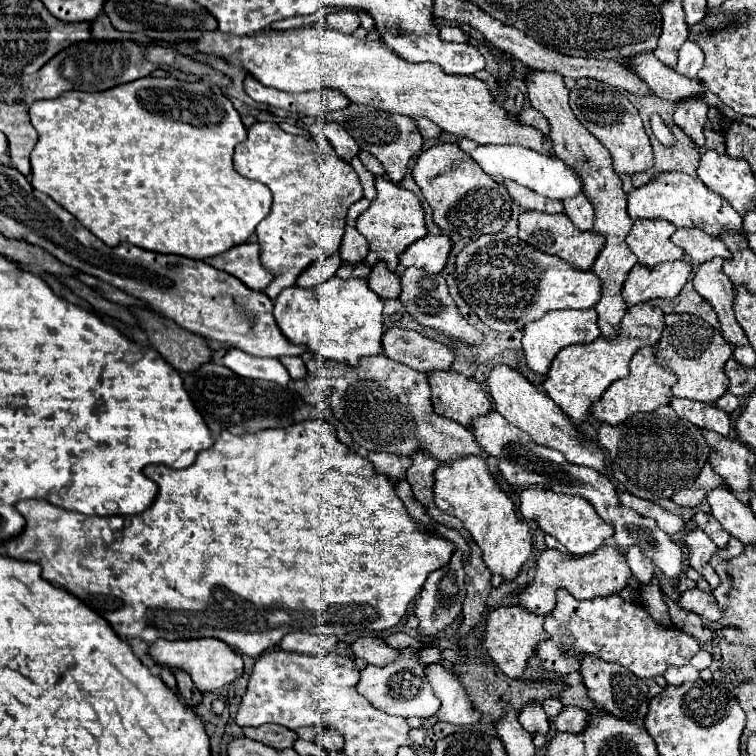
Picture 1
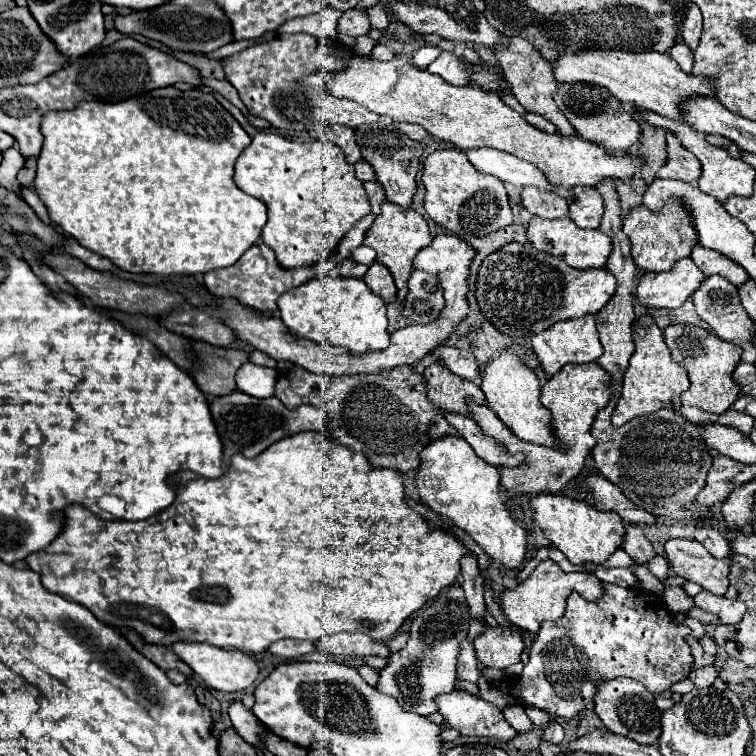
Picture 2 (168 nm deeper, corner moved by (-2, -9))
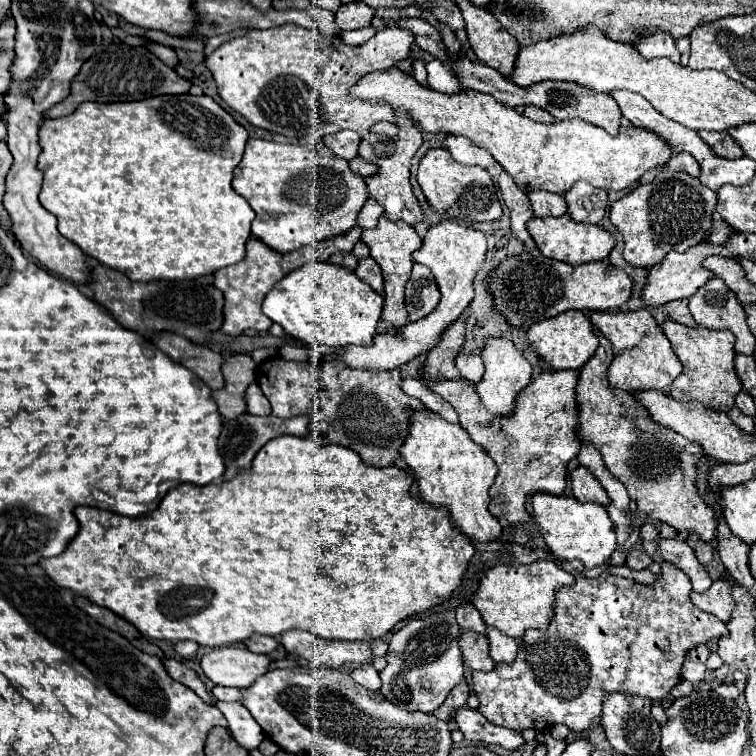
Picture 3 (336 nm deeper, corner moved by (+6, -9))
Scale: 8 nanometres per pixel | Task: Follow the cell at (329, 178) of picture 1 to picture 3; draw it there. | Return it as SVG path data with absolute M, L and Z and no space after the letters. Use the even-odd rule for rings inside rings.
M248 139L244 157L234 169L232 187L256 211L252 235L278 253L290 253L304 245L346 233L356 225L356 217L368 199L364 179L354 175L348 161L340 159L324 147L324 143L288 145Z

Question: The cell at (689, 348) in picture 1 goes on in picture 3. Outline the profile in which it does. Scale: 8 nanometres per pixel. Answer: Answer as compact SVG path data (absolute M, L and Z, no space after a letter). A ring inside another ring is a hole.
M674 321L662 325L664 335L672 343L674 353L684 365L684 371L674 379L670 395L676 401L698 401L714 411L728 411L734 407L734 395L742 391L740 379L734 371L734 335L730 331L708 331L704 327L684 327Z

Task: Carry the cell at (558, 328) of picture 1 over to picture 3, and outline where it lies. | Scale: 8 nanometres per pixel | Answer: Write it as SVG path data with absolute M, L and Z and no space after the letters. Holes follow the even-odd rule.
M566 311L554 319L544 319L540 323L534 323L528 329L528 339L532 349L538 353L538 357L556 371L562 369L580 369L596 351L598 339L592 333L590 319L584 311Z

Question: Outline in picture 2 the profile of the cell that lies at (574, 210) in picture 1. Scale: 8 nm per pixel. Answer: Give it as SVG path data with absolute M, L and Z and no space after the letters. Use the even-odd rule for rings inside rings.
M572 187L566 191L570 219L580 229L598 229L604 213L604 201L596 187Z

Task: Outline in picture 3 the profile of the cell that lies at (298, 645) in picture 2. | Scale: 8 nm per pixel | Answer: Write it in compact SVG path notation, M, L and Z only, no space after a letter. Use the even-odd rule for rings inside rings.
M254 635L254 637L250 637L248 641L246 641L246 645L248 645L248 649L250 651L254 651L254 653L262 653L262 651L276 651L278 647L280 647L280 643L278 643L278 639L274 639L274 637L266 637L266 635Z

